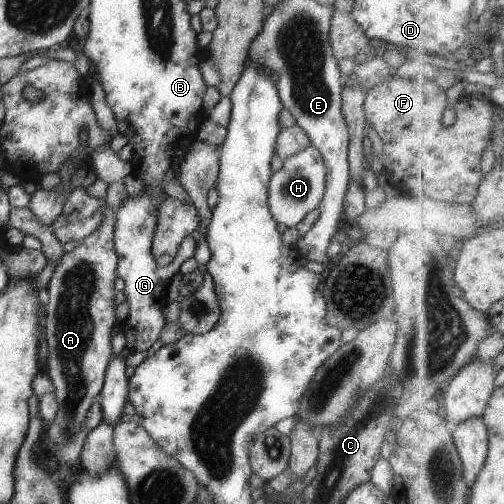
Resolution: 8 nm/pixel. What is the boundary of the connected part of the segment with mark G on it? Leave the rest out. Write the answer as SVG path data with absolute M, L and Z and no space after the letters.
M140 192L135 196L127 196L123 203L115 211L113 244L117 256L116 276L123 280L124 287L122 298L128 304L129 311L123 321L125 328L119 328L125 347L131 353L147 350L153 342L159 338L159 333L165 324L163 320L163 308L167 303L165 297L169 280L177 274L181 263L191 257L195 252L195 240L191 235L185 235L178 239L175 247L175 256L169 264L159 266L151 254L151 240L153 230L157 224L157 204L147 196L147 192Z

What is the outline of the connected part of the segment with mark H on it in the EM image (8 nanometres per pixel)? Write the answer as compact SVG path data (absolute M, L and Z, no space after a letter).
M309 145L282 160L277 172L271 173L267 183L267 204L273 220L287 228L294 227L308 212L316 208L325 192L326 168L319 151Z

